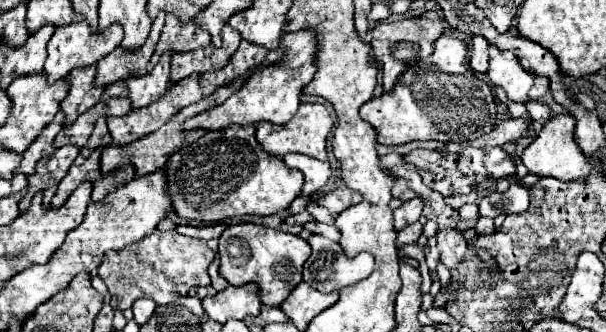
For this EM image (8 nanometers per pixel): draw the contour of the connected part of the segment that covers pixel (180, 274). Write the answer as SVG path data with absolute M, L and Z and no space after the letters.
M155 229L143 241L133 243L121 251L105 253L99 267L99 277L105 281L109 293L117 299L117 309L131 307L141 297L151 297L157 305L173 303L187 295L191 287L209 285L207 269L215 261L215 251L207 247L203 239L193 239L173 231Z

